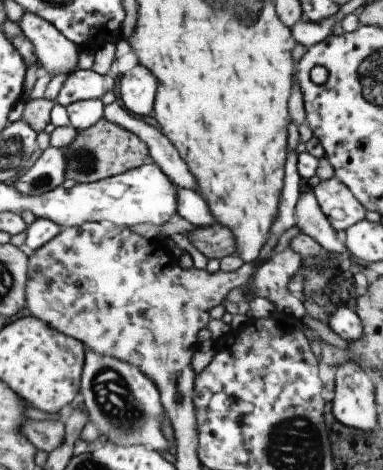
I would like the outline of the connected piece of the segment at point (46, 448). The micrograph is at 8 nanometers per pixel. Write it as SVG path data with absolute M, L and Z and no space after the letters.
M24 420L21 434L38 451L48 454L62 445L65 429L62 420L43 422Z

